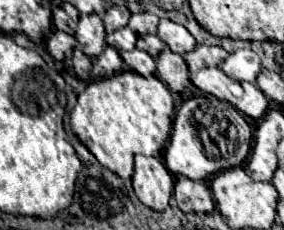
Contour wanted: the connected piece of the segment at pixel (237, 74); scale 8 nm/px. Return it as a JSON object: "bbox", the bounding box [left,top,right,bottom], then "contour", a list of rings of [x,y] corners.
{"bbox":[222,49,260,83],"contour":[[[240,49],[228,55],[228,59],[222,63],[222,71],[236,81],[248,81],[254,83],[260,73],[260,57],[252,49]]]}

